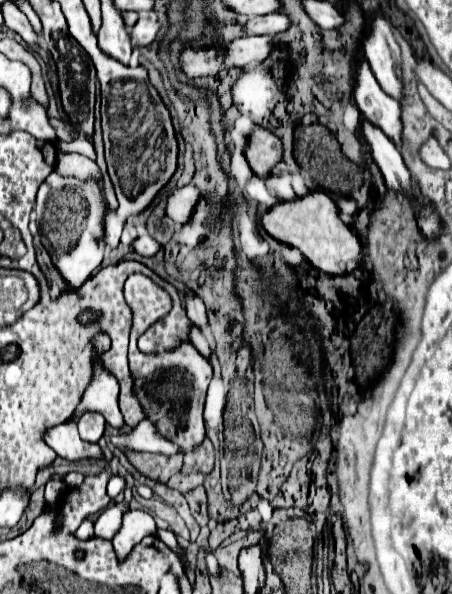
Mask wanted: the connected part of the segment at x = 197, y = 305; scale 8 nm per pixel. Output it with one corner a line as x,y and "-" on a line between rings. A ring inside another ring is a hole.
190,296
186,298
186,310
188,310
188,318
192,320
192,324
200,330
206,330
208,328
208,316
206,316
206,308
204,308
204,302
196,296

